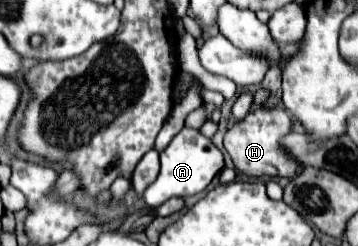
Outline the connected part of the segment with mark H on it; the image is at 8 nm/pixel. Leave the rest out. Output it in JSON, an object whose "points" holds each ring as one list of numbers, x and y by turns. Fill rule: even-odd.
{"points":[[266,104,266,106,268,106,268,110,258,108,258,110,250,112,244,120,236,122,224,136,224,148,230,154,236,170,244,172,246,176,268,174,268,176,288,176,288,178,292,178,300,170,300,166,298,166,298,162,294,162,294,158,284,154,278,146,280,138,290,132,292,122,290,122,284,108,272,106,272,104]]}

